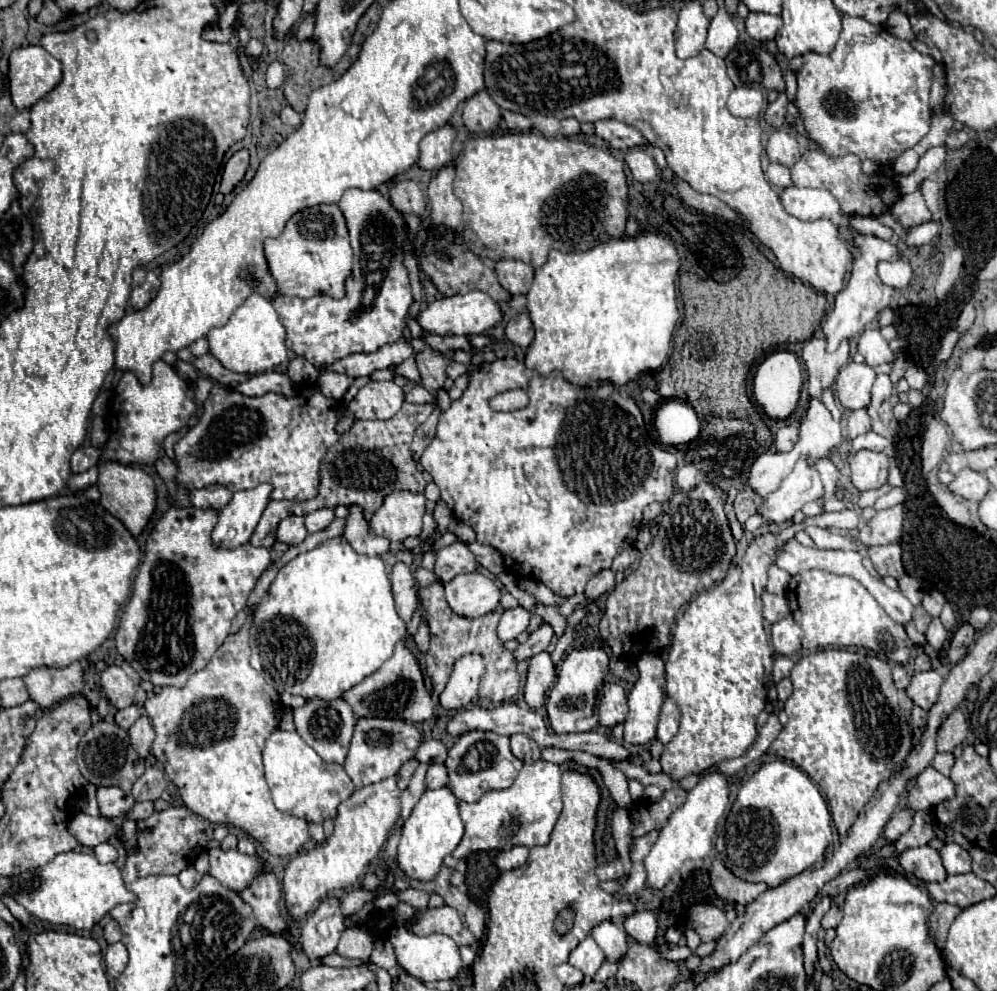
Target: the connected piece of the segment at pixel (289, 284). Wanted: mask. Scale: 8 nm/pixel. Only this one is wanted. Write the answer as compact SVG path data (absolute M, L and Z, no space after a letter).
M336 204L304 208L294 214L278 238L264 242L264 254L280 294L300 298L312 298L316 294L340 298L344 294L344 280L352 270L352 248L344 214Z

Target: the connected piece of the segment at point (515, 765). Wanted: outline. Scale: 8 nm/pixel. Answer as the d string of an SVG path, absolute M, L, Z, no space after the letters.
M472 730L460 736L460 740L448 750L446 758L448 788L462 802L478 802L490 790L510 788L522 770L522 762L512 754L510 740L500 734Z

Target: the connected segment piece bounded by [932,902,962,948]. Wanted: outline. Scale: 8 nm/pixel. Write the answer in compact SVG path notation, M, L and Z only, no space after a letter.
M946 902L936 904L934 914L932 914L932 924L934 924L934 936L936 936L938 948L944 948L946 938L948 938L948 928L960 912L962 912L960 906L952 906L952 904L946 904Z

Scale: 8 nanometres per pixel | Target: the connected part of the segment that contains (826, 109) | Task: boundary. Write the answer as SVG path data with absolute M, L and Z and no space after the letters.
M844 16L836 48L830 54L804 54L804 66L798 70L796 106L808 136L830 158L854 154L860 160L868 158L878 164L894 162L904 150L914 148L930 130L932 110L928 106L928 96L932 68L934 58L914 50L908 40L894 38L884 30L884 26L874 26L864 18Z

